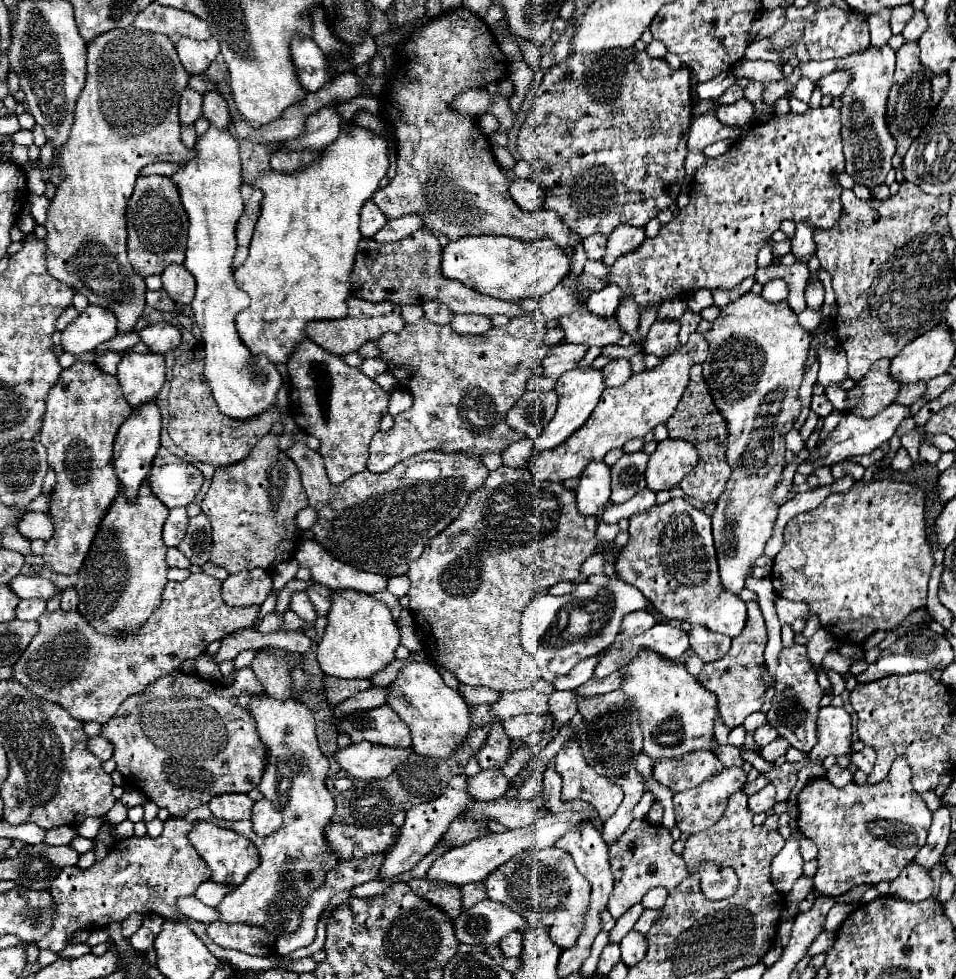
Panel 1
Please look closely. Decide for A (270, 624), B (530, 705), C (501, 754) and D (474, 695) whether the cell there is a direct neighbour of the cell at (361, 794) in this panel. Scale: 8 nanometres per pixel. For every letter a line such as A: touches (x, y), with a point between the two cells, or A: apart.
A: apart
B: touches (493, 713)
C: touches (486, 737)
D: touches (479, 704)

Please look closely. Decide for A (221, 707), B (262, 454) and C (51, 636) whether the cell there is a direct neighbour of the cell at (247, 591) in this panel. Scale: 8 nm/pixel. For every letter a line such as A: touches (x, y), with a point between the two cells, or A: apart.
A: apart
B: touches (252, 568)
C: touches (234, 605)

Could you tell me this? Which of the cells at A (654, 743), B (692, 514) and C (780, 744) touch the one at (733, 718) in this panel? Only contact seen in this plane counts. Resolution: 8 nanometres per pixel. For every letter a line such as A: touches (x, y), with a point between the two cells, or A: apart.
A: touches (711, 691)
B: touches (745, 622)
C: apart

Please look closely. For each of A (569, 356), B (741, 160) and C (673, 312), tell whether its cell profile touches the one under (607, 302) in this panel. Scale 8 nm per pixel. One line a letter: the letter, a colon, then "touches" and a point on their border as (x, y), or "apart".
A: apart
B: touches (618, 288)
C: apart

